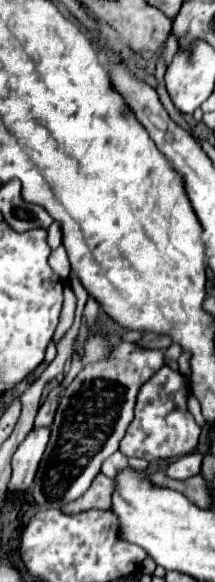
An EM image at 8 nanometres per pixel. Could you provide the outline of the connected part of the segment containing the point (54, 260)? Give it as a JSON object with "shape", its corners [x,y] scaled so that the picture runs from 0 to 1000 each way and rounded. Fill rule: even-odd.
{"shape":[[[288,421],[233,435],[223,452],[233,452],[233,459],[251,462],[251,469],[270,469],[270,473],[279,473],[298,483],[326,476],[326,455],[316,455],[326,448],[316,448],[307,428],[298,428]]]}

